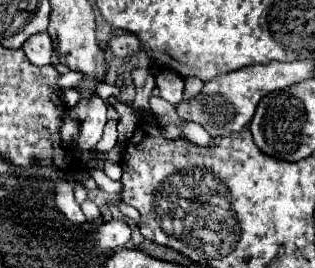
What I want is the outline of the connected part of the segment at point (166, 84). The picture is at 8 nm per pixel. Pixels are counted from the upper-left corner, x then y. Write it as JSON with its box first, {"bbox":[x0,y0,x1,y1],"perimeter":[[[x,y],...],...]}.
{"bbox":[157,70,183,104],"perimeter":[[[161,70],[157,72],[157,88],[161,90],[161,98],[165,98],[169,104],[179,104],[183,96],[183,78],[179,78],[173,70]]]}

